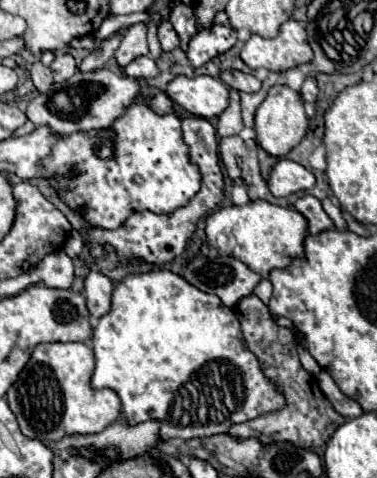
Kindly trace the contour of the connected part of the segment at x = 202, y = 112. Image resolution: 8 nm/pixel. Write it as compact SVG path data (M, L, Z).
M179 75L167 85L167 95L187 113L203 119L219 117L229 103L229 89L211 75L197 75L191 79Z

